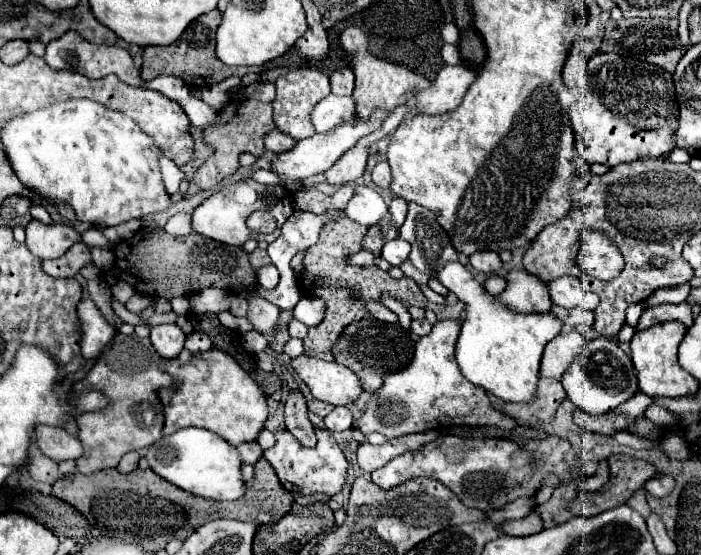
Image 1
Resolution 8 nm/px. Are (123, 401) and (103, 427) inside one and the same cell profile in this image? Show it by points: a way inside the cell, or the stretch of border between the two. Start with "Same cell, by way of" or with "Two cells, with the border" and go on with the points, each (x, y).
Same cell, by way of (112, 415)

